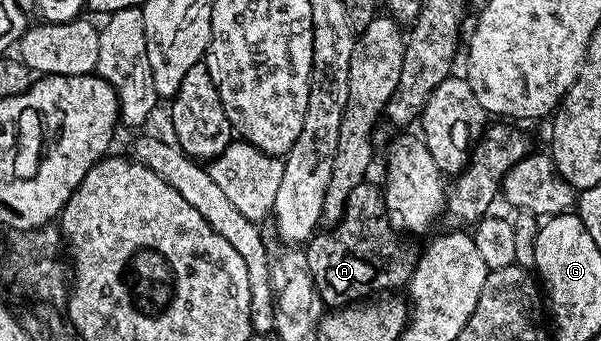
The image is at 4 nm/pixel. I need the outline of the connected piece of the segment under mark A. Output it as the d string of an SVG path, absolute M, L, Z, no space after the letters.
M365 179L358 187L354 187L354 191L350 191L344 214L329 228L332 229L329 233L317 232L307 242L310 275L314 275L325 306L343 307L363 302L373 296L372 285L376 289L384 289L380 291L388 291L391 290L388 289L391 285L403 286L409 276L414 257L406 250L393 251L392 266L389 269L387 255L376 250L394 248L398 233L386 216L381 186L371 185L370 182L371 180Z

